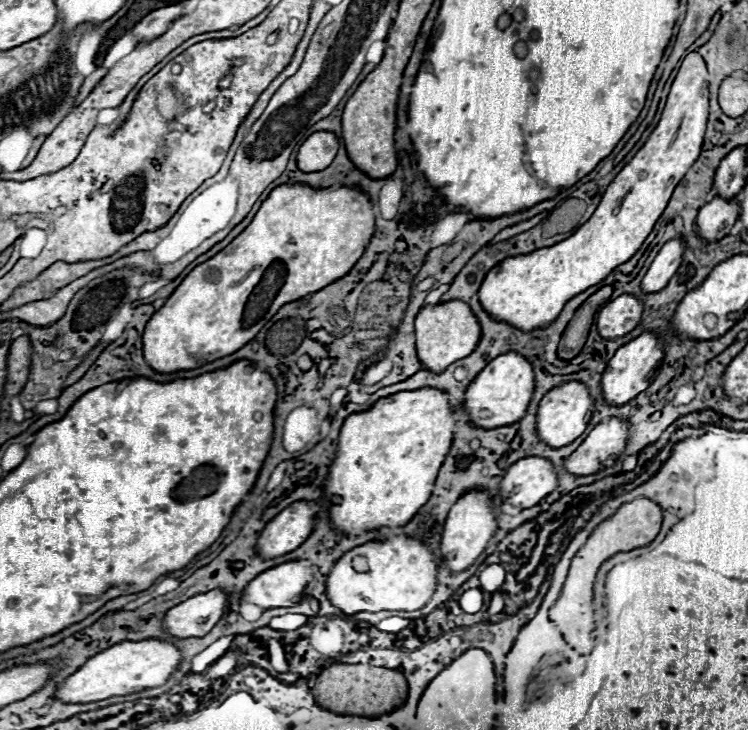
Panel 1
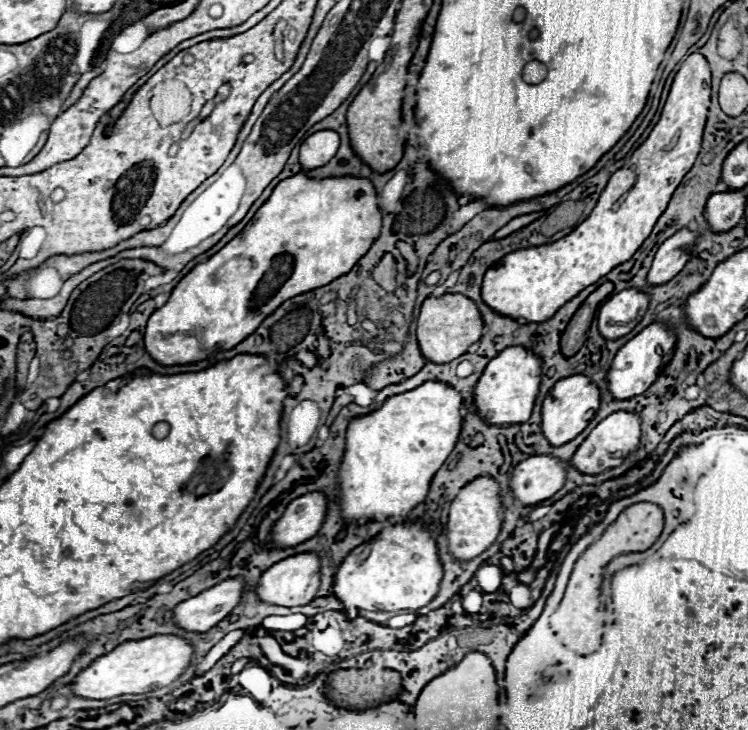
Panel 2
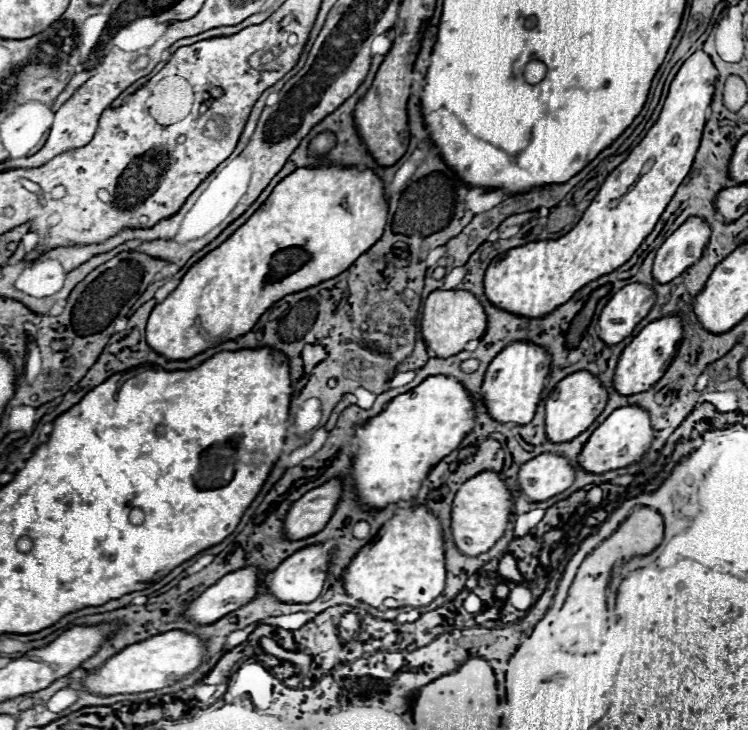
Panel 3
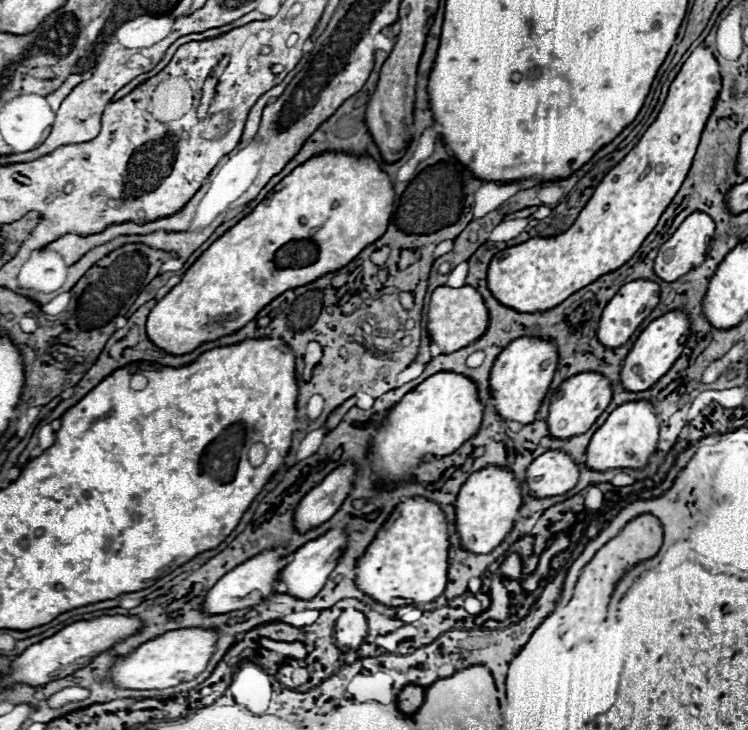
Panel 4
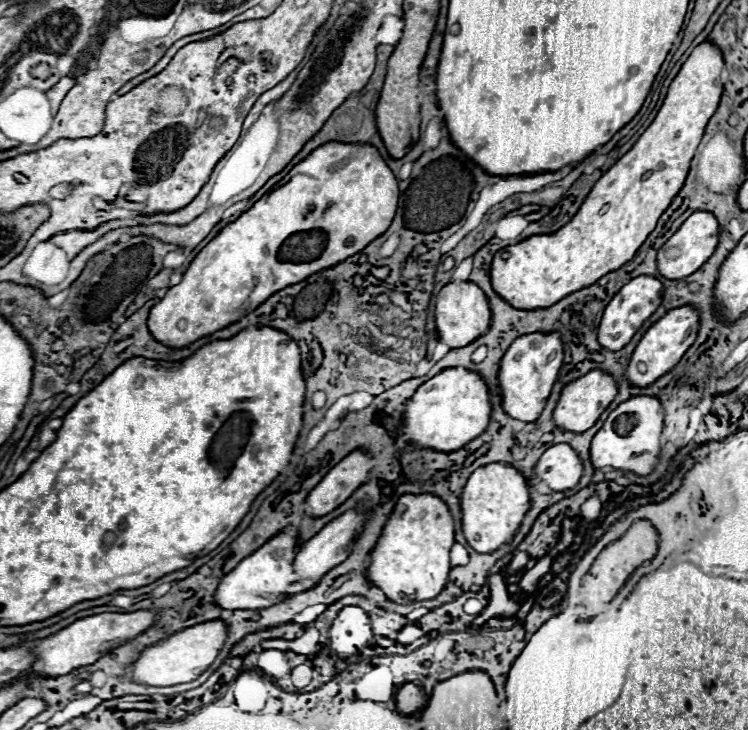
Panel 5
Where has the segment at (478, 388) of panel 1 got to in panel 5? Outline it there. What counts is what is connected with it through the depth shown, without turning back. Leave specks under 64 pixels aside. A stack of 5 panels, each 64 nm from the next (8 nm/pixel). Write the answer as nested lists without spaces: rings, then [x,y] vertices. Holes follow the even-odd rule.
[[[556,330],[546,334],[536,332],[536,334],[526,334],[524,338],[516,338],[516,342],[512,342],[512,346],[506,350],[498,374],[504,412],[510,418],[522,422],[534,422],[544,410],[544,404],[552,392],[562,362],[564,362],[564,342],[560,332]]]

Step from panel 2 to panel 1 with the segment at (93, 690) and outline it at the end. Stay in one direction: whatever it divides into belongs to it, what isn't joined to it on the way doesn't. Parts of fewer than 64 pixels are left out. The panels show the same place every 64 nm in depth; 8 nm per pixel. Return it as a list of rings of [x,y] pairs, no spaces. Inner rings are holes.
[[[148,638],[140,642],[120,642],[84,662],[64,684],[56,690],[62,702],[98,702],[112,696],[142,692],[146,688],[162,686],[180,666],[182,652],[168,640]]]

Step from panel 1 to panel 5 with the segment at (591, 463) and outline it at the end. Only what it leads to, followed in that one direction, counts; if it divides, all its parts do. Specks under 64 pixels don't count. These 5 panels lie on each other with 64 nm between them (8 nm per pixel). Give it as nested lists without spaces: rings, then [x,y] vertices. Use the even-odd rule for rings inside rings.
[[[632,396],[622,402],[616,410],[610,412],[604,426],[596,432],[590,446],[590,460],[596,468],[616,468],[624,472],[634,472],[646,476],[654,470],[660,458],[660,434],[664,428],[664,416],[660,414],[662,406],[656,396]],[[616,430],[628,430],[626,436],[620,436]]]

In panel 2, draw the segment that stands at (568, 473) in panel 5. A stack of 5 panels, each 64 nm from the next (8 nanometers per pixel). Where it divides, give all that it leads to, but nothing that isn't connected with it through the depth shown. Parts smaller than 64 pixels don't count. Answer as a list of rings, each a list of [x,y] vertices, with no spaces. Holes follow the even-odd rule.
[[[532,456],[520,462],[510,476],[512,494],[524,506],[548,500],[558,490],[562,490],[564,484],[566,466],[552,456]]]

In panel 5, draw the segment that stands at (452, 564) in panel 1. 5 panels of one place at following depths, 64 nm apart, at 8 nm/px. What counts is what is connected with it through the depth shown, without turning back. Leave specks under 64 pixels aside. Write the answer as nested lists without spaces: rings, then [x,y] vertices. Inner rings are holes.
[[[494,462],[478,468],[464,486],[464,494],[460,500],[462,528],[468,544],[480,554],[496,552],[500,546],[508,544],[518,532],[526,512],[530,510],[530,502],[532,500],[526,478],[510,464]]]

